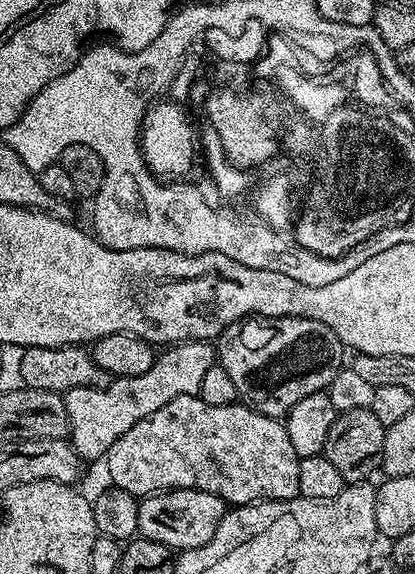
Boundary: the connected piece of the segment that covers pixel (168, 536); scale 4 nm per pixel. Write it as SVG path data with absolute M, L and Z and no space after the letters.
M167 489L160 493L151 493L148 497L140 498L137 507L137 533L163 543L174 551L203 547L203 543L213 538L227 512L226 503L219 499L219 495L211 495L198 489Z

